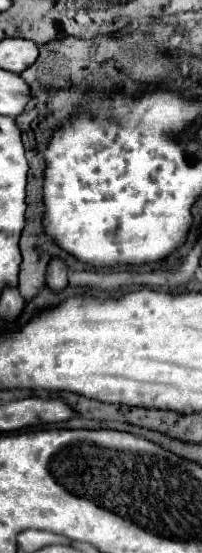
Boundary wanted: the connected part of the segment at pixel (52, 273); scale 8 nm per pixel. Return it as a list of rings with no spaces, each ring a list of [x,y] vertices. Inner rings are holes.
[[[51,260],[47,268],[47,286],[55,292],[61,292],[67,286],[67,268],[61,260]]]

